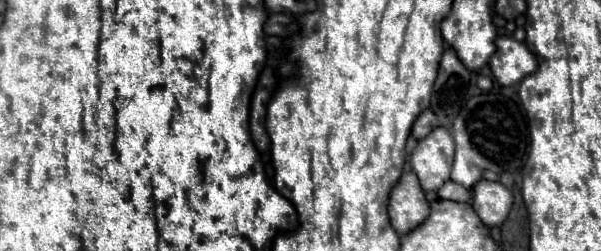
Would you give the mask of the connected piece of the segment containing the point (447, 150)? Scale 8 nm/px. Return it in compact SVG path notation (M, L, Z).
M447 127L433 129L413 149L409 163L419 177L425 191L437 191L451 177L451 165L455 157L455 141Z

